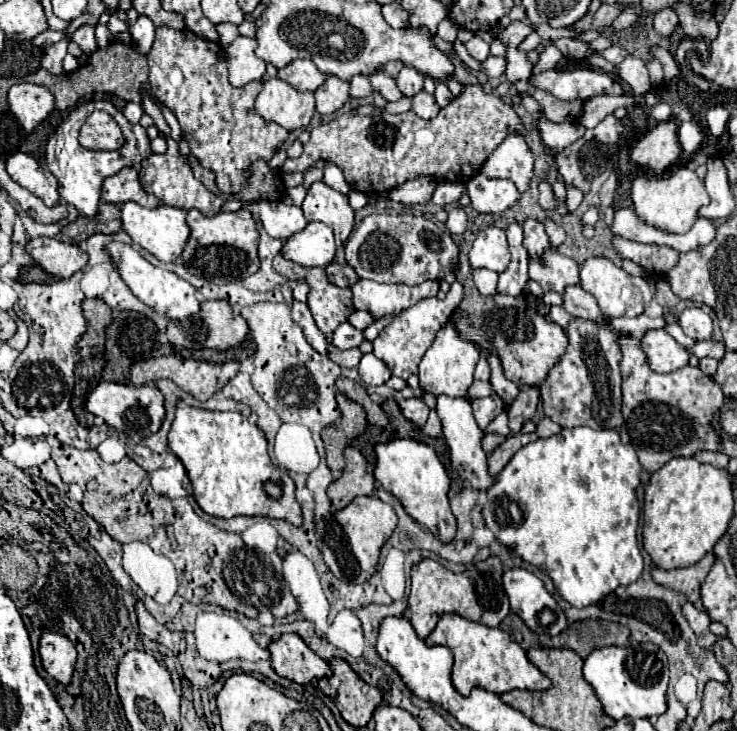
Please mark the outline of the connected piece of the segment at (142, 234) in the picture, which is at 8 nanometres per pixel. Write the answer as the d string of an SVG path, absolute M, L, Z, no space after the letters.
M128 201L122 205L120 219L122 219L122 229L132 237L132 241L164 263L176 261L180 257L190 235L190 227L186 225L186 211L170 205L162 205L162 203L156 209L146 209L138 203Z

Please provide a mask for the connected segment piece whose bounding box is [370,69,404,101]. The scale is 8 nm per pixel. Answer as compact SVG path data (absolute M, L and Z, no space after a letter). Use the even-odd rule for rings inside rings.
M378 69L378 73L370 75L370 83L374 87L374 91L378 91L386 101L400 101L404 95L400 93L400 89L396 87L396 81L392 77L388 77L382 69Z

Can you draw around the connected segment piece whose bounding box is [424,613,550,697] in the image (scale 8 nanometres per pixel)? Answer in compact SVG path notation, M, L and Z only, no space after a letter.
M444 613L436 629L424 641L426 645L446 645L452 651L454 655L452 683L456 691L464 697L468 697L474 687L482 687L498 695L512 689L526 691L550 689L550 679L528 661L526 651L510 639L510 633L502 629L492 629L488 625L468 621L456 613Z

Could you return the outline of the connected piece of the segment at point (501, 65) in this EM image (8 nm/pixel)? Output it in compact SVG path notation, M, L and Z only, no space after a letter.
M488 57L488 59L482 63L482 72L485 73L488 78L500 77L504 71L506 71L506 59L504 59L504 57Z

